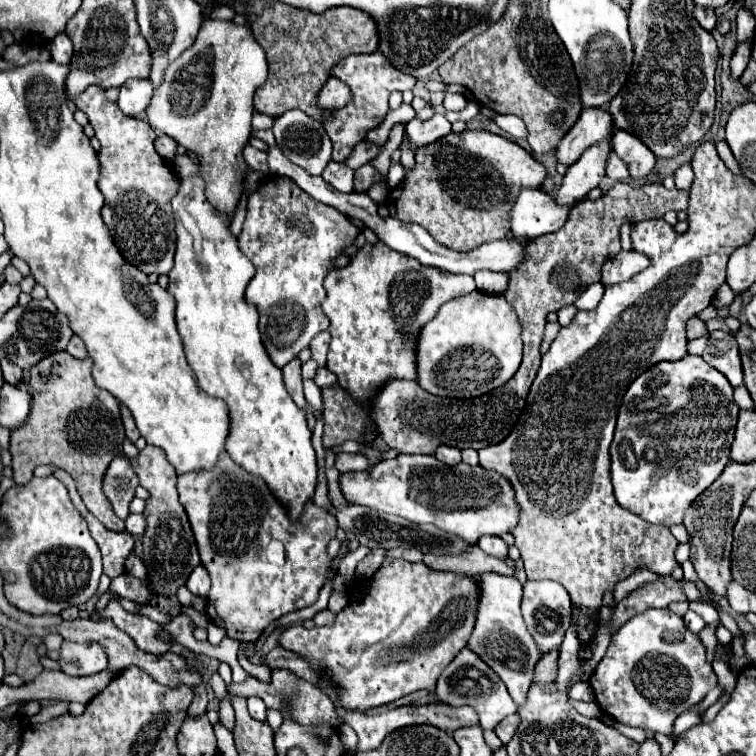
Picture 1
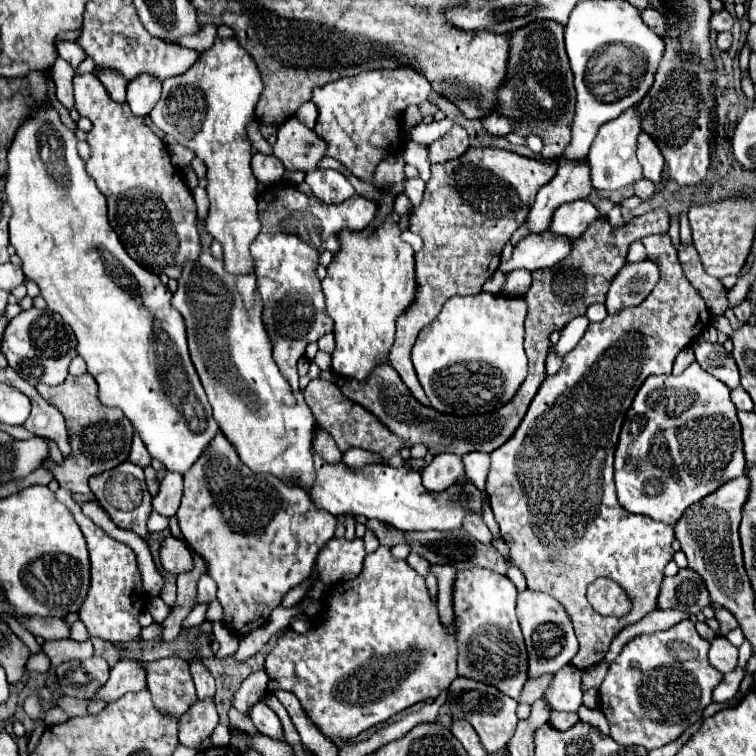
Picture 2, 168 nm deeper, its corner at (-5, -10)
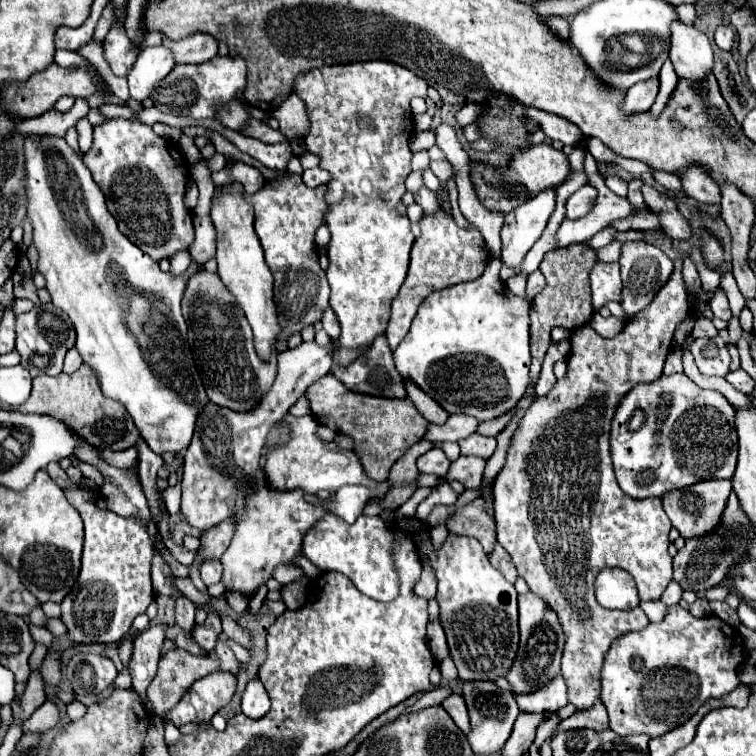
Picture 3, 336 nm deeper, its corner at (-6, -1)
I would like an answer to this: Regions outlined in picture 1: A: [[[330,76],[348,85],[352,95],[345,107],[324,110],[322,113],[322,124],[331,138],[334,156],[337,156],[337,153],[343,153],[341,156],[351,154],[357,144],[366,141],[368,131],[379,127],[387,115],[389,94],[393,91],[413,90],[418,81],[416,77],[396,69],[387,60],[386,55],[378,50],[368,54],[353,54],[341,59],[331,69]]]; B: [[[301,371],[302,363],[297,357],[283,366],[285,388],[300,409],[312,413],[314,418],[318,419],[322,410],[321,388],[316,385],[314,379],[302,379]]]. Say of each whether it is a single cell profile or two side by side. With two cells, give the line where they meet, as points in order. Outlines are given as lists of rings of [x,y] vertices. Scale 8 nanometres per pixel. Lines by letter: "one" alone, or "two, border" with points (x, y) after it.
A: one
B: two, border (302, 379), (304, 398), (320, 411)

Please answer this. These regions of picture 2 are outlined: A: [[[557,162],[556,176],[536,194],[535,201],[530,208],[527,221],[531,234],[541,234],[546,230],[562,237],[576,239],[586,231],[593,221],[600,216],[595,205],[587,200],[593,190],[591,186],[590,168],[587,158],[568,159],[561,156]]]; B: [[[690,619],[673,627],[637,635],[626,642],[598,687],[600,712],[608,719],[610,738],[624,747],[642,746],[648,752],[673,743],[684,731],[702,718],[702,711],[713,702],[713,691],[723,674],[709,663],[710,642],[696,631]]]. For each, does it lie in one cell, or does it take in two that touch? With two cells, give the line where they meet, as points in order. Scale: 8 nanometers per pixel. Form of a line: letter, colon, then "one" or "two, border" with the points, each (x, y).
A: two, border (586, 198), (579, 198), (560, 204), (551, 214), (547, 229)
B: one

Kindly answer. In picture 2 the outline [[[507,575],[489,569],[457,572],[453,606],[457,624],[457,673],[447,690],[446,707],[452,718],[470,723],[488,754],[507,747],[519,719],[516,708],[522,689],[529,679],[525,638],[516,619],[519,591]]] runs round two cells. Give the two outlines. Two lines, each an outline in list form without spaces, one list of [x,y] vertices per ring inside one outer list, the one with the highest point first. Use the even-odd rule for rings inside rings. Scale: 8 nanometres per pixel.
[[[489,569],[457,572],[454,581],[453,606],[457,624],[457,673],[497,687],[503,695],[519,702],[522,689],[529,679],[525,638],[516,619],[516,595],[519,591],[507,575]]]
[[[455,676],[447,690],[445,704],[452,718],[463,719],[470,723],[488,754],[496,753],[503,747],[507,747],[519,723],[516,716],[518,702],[508,695],[503,695],[497,687],[475,681],[475,679]]]

